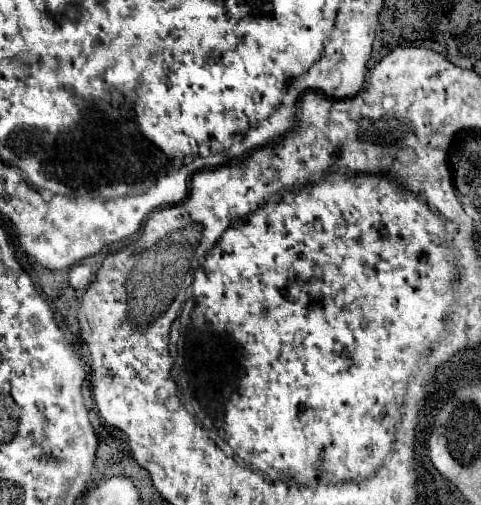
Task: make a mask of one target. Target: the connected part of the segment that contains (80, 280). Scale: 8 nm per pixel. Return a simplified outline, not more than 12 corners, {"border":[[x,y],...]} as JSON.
{"border":[[74,265],[68,273],[72,289],[86,289],[92,281],[88,265]]}

